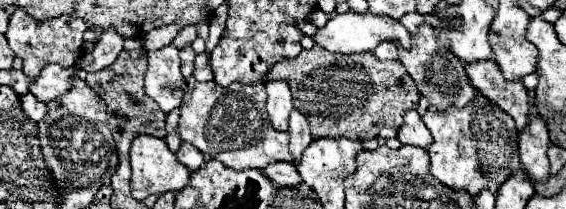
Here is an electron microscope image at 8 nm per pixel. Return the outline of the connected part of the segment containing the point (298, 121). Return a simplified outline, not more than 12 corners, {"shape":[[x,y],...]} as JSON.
{"shape":[[300,111],[290,115],[290,153],[294,165],[310,145],[308,121]]}

